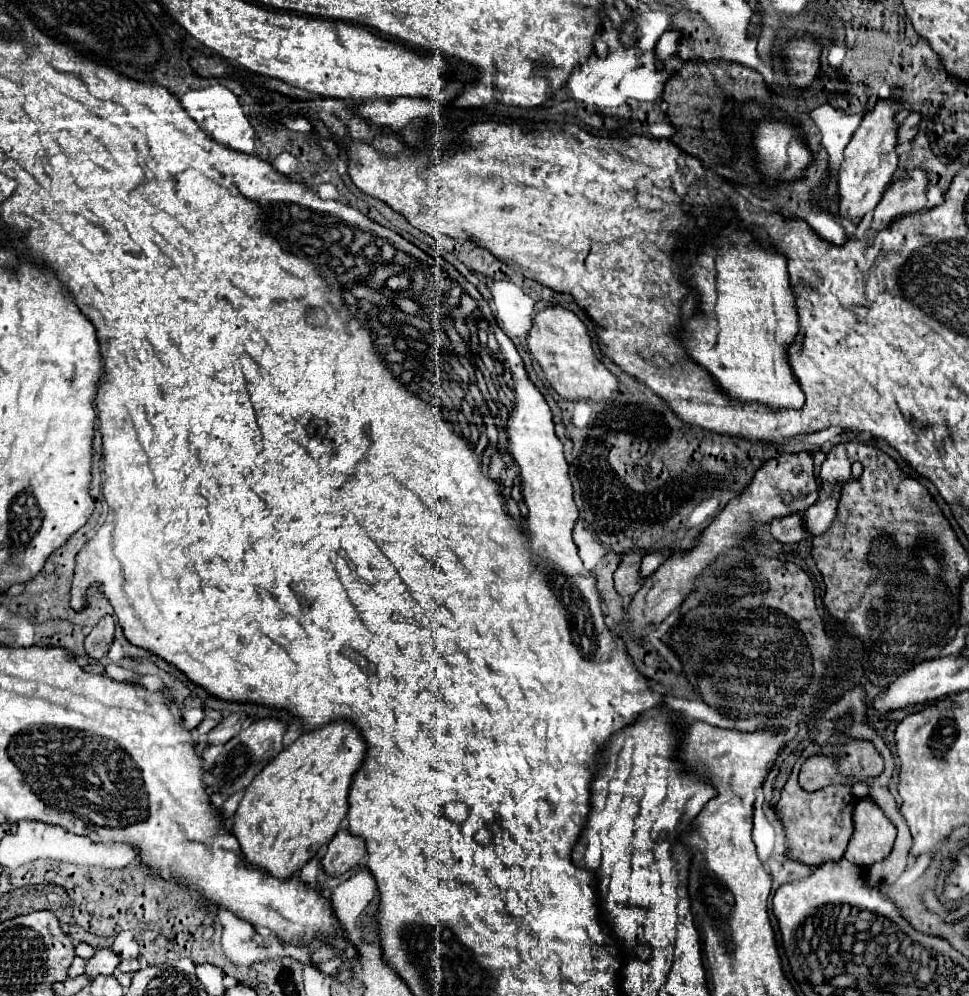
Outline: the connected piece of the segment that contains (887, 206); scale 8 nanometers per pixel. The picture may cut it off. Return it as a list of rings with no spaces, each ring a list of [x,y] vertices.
[[[914,169],[906,173],[902,181],[892,183],[878,207],[874,209],[874,219],[870,225],[870,231],[882,231],[890,227],[900,217],[912,215],[920,211],[926,205],[926,189],[928,189],[928,177],[922,169]]]

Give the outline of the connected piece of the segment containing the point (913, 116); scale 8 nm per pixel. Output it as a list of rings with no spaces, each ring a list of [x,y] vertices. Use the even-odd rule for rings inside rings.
[[[910,113],[910,115],[898,125],[898,145],[912,141],[914,135],[916,135],[916,131],[918,131],[918,125],[920,125],[920,115],[918,115],[918,113]]]

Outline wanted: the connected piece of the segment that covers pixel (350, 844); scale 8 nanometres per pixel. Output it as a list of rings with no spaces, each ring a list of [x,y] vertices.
[[[346,829],[338,831],[328,843],[328,851],[322,859],[322,869],[326,875],[342,875],[362,863],[366,855],[366,845],[360,837],[350,835]]]

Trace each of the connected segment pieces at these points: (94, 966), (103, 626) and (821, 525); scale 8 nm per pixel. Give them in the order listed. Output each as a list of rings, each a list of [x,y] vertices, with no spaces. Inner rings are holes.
[[[98,949],[98,951],[94,953],[94,957],[86,961],[84,973],[86,973],[90,979],[94,979],[94,977],[98,977],[98,975],[112,975],[114,969],[118,967],[118,963],[120,963],[120,957],[118,957],[116,953],[112,953],[110,949]]]
[[[106,615],[106,617],[88,633],[88,637],[86,637],[86,641],[84,641],[84,649],[86,649],[88,657],[100,661],[100,659],[108,653],[112,641],[114,641],[114,621],[112,621],[110,615]]]
[[[826,495],[822,501],[816,501],[814,507],[810,507],[804,515],[806,521],[806,529],[812,537],[822,535],[828,531],[828,527],[832,525],[834,517],[836,517],[836,495]]]

